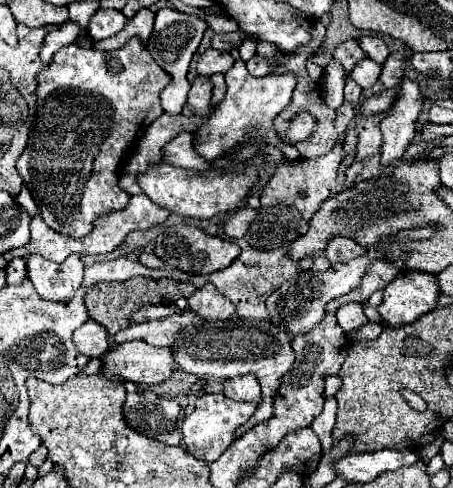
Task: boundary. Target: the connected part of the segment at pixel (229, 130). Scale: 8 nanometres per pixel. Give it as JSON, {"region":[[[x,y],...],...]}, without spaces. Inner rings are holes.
{"region":[[[238,58],[234,62],[232,70],[226,72],[226,84],[228,84],[228,92],[226,92],[224,100],[214,108],[214,114],[210,116],[210,120],[204,122],[198,130],[198,144],[194,146],[196,152],[200,156],[204,156],[206,160],[212,160],[212,158],[228,152],[236,144],[244,142],[248,136],[248,126],[258,126],[257,128],[260,129],[258,134],[262,140],[279,148],[288,160],[299,159],[298,150],[294,146],[280,141],[273,126],[274,118],[288,106],[288,102],[292,98],[292,90],[296,86],[296,74],[284,72],[284,74],[256,78],[256,76],[248,74],[244,60]]]}

